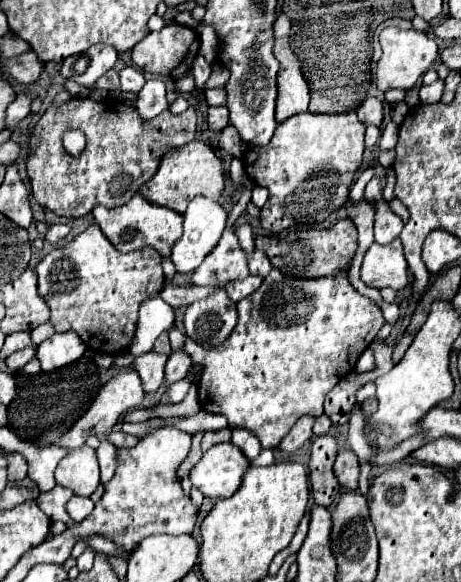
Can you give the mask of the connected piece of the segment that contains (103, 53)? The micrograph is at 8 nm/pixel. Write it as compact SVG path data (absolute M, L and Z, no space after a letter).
M93 45L87 51L67 57L61 63L61 75L79 83L81 87L93 89L97 79L103 77L117 61L117 51L109 45Z

